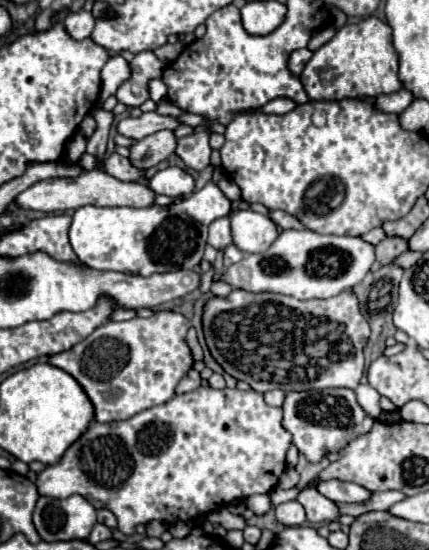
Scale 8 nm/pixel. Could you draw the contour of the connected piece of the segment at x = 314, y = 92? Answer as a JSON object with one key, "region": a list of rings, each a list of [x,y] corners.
{"region":[[[376,16],[356,24],[344,24],[330,42],[320,46],[300,74],[310,100],[376,98],[402,88],[398,78],[398,54],[392,46],[392,28]]]}

